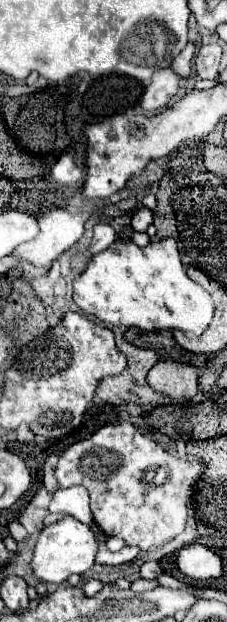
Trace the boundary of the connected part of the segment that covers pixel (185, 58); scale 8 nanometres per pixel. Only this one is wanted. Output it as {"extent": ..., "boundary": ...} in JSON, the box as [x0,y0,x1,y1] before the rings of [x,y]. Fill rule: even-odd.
{"extent":[172,43,196,79],"boundary":[[[188,43],[186,49],[172,63],[172,71],[176,75],[180,75],[182,79],[188,79],[192,75],[192,59],[194,59],[194,53],[196,53],[196,45],[194,43]]]}

